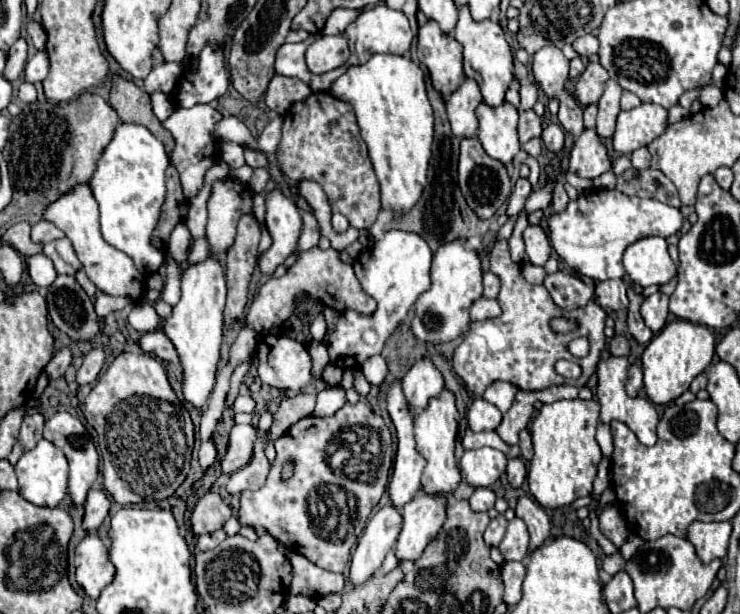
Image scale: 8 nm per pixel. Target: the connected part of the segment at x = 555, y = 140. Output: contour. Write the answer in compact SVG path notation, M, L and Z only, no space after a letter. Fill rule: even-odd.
M559 124L545 126L541 140L549 152L561 152L563 150L563 128Z

